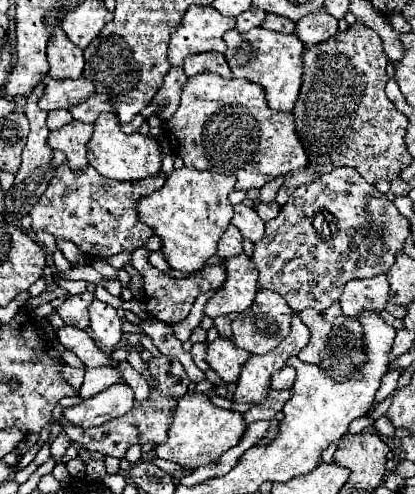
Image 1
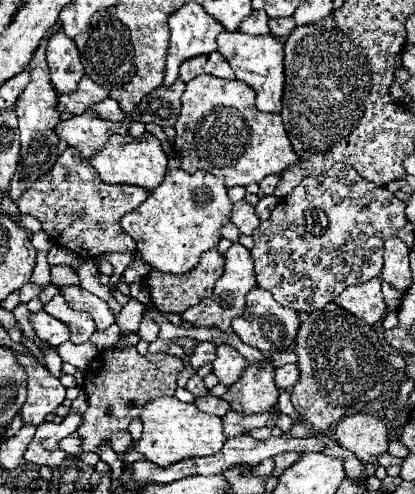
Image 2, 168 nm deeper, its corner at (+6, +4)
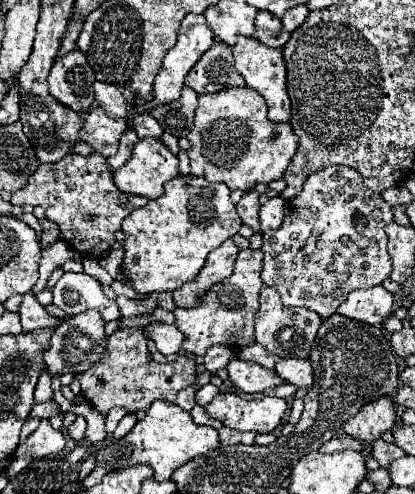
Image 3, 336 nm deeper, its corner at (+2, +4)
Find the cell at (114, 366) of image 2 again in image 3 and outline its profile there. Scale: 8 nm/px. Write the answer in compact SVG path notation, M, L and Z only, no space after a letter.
M139 326L139 328L119 328L117 332L113 332L107 340L107 348L101 356L101 360L97 364L93 364L93 368L89 368L87 372L83 372L79 376L79 382L81 382L81 396L101 414L101 416L107 416L111 408L123 408L127 414L135 414L137 410L147 410L151 406L151 402L159 396L177 396L179 390L187 388L193 384L195 380L195 362L191 358L177 358L175 362L165 362L165 364L159 364L155 360L151 360L147 354L145 354L145 348L147 348L147 336L145 336L145 330Z

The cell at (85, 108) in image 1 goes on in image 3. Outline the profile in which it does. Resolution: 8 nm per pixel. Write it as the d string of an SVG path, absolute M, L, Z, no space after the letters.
M137 114L133 118L133 130L137 132L139 138L147 138L147 136L153 136L153 138L161 138L163 130L161 126L157 124L155 118L151 118L149 114Z

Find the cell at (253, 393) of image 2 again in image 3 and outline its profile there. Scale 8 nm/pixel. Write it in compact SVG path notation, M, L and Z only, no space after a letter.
M225 392L219 394L205 410L221 420L225 426L235 430L255 430L255 432L273 432L281 422L287 402L285 398L261 396L259 400L245 400L239 394Z

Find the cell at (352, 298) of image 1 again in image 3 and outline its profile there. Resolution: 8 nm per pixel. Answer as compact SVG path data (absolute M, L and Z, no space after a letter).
M383 286L357 290L347 296L337 312L359 322L381 324L393 312L393 294L387 292Z

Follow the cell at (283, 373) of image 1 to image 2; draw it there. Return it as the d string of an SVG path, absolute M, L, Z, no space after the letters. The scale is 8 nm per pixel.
M285 364L275 370L275 384L279 388L293 388L299 382L299 368L297 364Z

